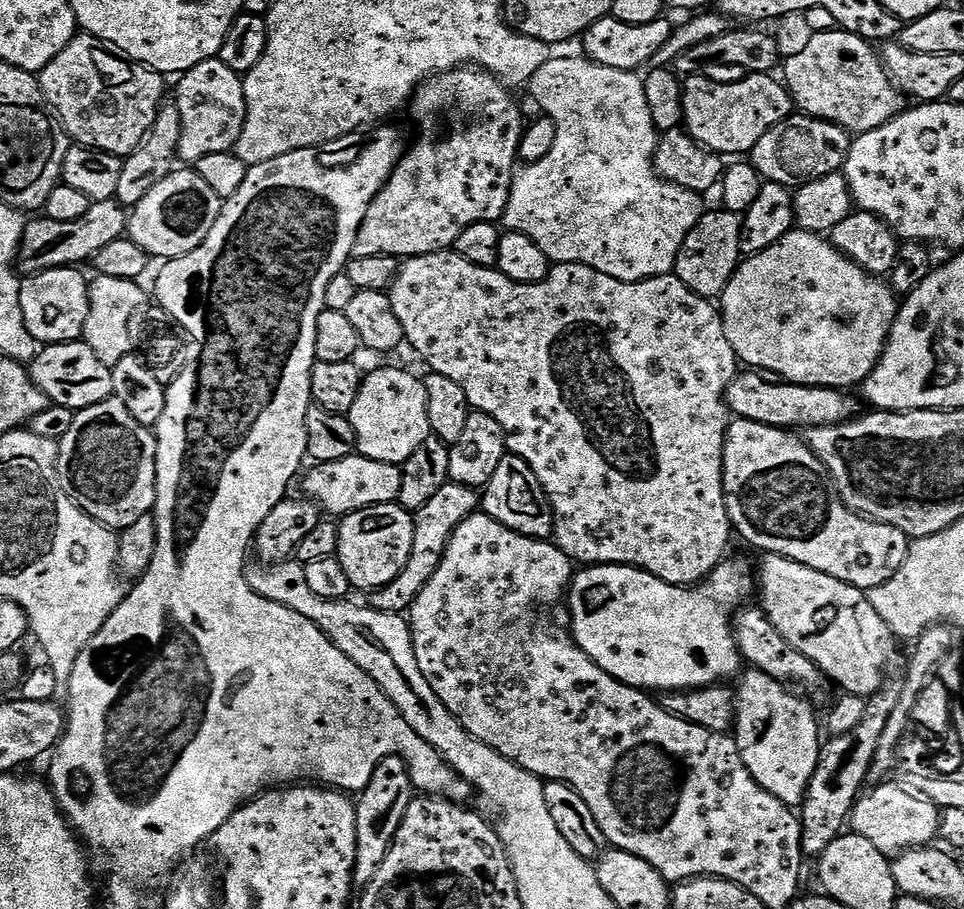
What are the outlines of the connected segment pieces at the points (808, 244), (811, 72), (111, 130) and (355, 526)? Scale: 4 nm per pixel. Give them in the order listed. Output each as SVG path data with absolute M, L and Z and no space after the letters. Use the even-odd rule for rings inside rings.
M793 230L787 232L774 246L762 250L758 254L741 259L736 272L730 278L723 296L719 297L718 307L724 317L726 338L730 338L730 346L734 346L736 359L741 365L764 374L771 374L781 381L790 384L805 384L811 388L851 389L851 384L863 385L866 377L872 373L874 366L880 361L884 348L888 345L888 335L892 332L892 323L896 321L898 311L898 296L881 277L872 275L862 266L844 256L832 245L831 239L825 238L819 232Z
M841 30L813 32L807 38L804 49L782 64L783 83L803 115L842 126L849 134L859 134L905 111L905 97L884 69L881 53L867 40Z
M87 34L73 36L72 41L38 73L38 79L52 111L59 116L60 123L77 145L97 148L121 158L130 155L144 141L144 135L150 126L154 126L156 116L165 103L165 77L161 73L117 54L111 44Z
M399 503L370 506L343 517L338 524L338 550L334 559L346 570L353 589L375 590L394 582L410 558L416 521Z

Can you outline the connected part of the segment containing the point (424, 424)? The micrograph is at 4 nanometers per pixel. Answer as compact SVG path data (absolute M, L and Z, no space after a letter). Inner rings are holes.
M376 368L360 382L358 398L346 414L354 426L356 452L374 462L402 466L426 442L432 427L426 410L426 386L423 379L400 368Z

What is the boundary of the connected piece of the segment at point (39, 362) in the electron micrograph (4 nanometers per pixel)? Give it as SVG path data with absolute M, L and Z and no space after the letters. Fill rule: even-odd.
M83 339L41 347L35 360L31 361L30 375L42 394L46 394L49 401L58 407L73 410L89 408L113 395L111 368L98 359L98 354L94 354L94 350L90 350Z

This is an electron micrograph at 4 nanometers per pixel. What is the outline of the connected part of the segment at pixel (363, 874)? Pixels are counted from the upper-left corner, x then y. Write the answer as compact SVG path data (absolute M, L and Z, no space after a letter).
M401 756L382 758L370 778L364 791L359 793L355 801L356 821L358 822L358 850L356 851L356 871L354 880L357 885L367 886L374 878L378 866L386 858L402 822L406 818L406 810L414 798L412 775Z

